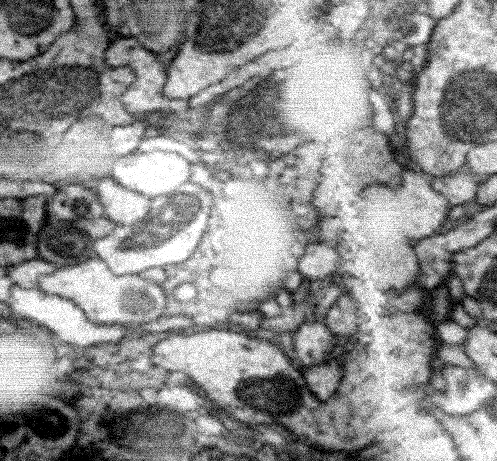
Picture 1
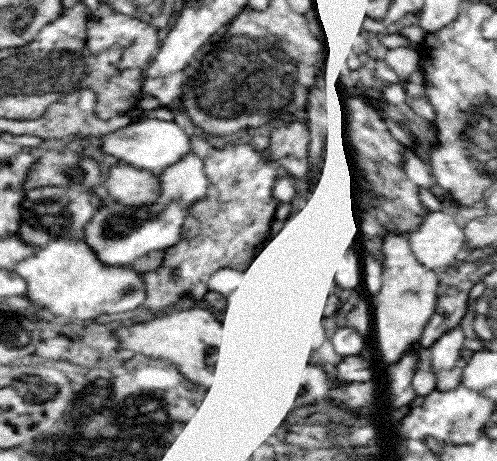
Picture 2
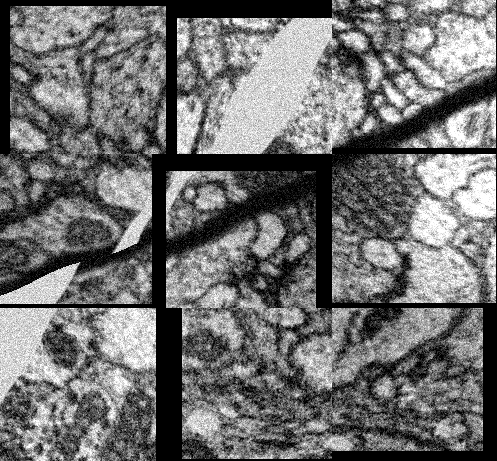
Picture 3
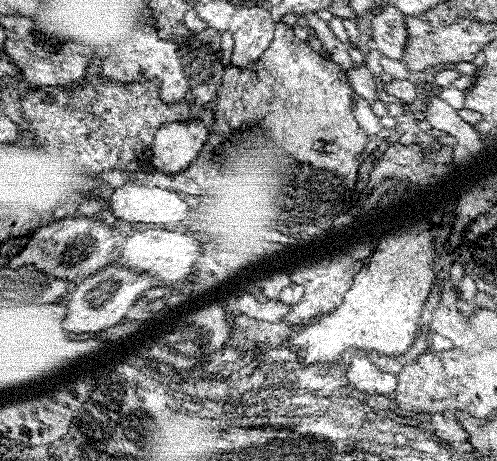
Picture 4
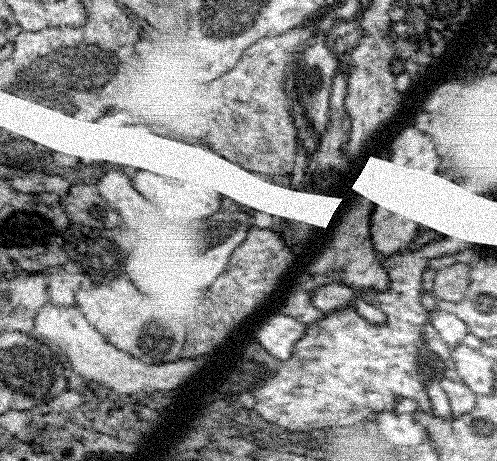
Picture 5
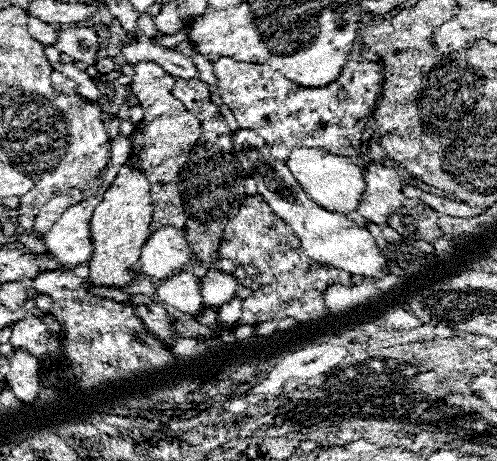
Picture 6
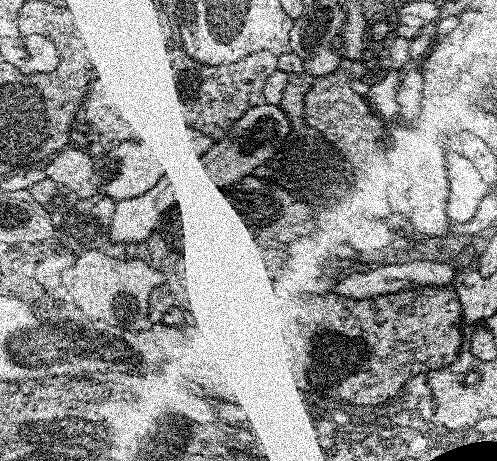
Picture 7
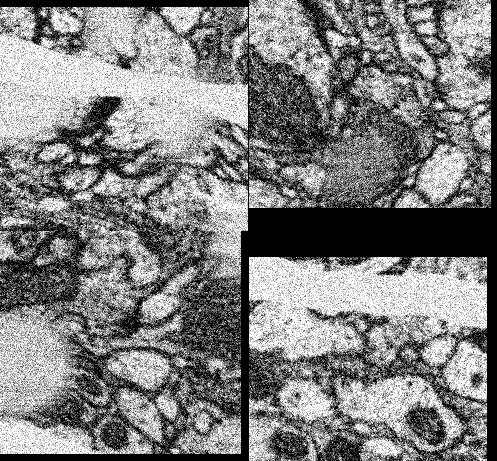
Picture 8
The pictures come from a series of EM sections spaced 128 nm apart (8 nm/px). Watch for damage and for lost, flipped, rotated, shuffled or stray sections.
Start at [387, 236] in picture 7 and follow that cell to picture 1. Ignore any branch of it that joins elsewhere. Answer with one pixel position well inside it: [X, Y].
[320, 261]

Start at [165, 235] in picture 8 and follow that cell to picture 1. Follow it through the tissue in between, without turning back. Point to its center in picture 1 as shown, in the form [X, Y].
[142, 4]

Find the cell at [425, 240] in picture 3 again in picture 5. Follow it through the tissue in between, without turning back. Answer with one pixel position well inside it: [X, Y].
[394, 223]

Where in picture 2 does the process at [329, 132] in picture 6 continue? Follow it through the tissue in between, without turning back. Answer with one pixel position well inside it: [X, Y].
[106, 31]

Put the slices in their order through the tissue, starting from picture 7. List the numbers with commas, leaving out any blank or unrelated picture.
7, 6, 5, 1, 2, 8, 4, 3

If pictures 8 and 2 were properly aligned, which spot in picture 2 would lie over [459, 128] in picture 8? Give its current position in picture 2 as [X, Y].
[466, 211]

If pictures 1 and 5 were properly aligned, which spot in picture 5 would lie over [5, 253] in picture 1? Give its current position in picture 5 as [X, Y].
[25, 255]

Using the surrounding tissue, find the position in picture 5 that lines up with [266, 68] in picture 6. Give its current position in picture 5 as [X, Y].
[253, 43]

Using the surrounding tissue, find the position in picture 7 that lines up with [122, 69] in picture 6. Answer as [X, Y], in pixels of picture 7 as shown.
[368, 48]

